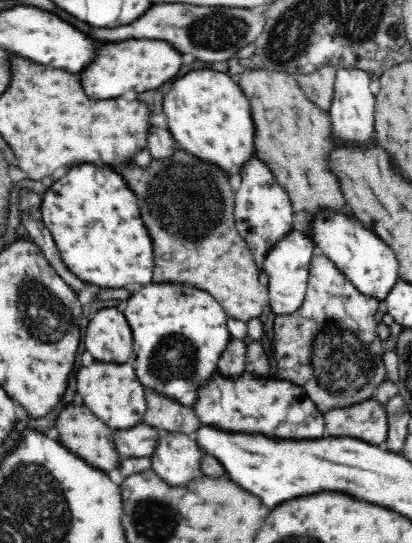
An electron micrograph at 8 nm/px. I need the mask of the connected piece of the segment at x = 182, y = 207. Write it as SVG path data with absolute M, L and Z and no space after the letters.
M183 149L174 150L166 160L153 160L148 170L138 170L130 166L122 170L122 177L132 186L134 194L140 200L142 218L150 228L154 238L154 282L156 284L186 284L192 288L208 291L222 306L228 319L241 320L248 324L250 320L260 319L264 307L269 305L267 286L258 281L258 266L246 241L238 234L235 227L233 210L235 209L235 192L225 172L199 158L188 154Z

